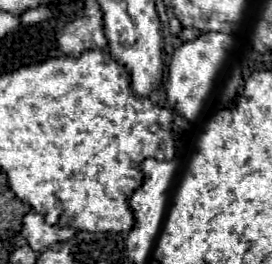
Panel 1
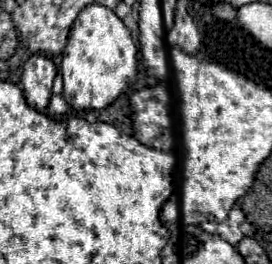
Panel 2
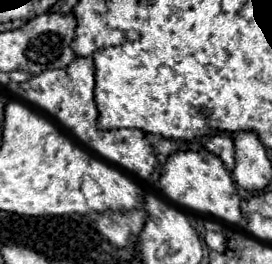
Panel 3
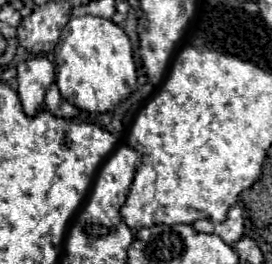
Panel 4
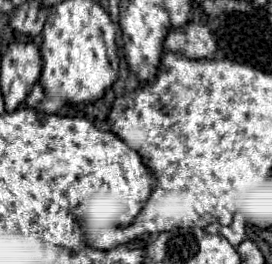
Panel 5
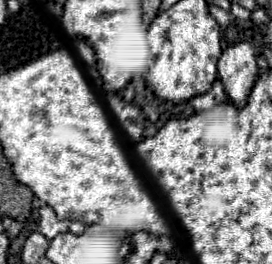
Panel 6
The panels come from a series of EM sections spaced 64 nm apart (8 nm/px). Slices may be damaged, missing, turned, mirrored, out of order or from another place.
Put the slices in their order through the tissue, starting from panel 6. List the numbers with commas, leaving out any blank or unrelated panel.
6, 5, 4, 3, 2, 1

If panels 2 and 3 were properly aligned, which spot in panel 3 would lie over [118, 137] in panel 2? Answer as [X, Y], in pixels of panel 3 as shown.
[152, 123]

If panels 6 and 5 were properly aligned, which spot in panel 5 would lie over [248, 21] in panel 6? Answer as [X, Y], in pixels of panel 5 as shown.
[14, 9]

